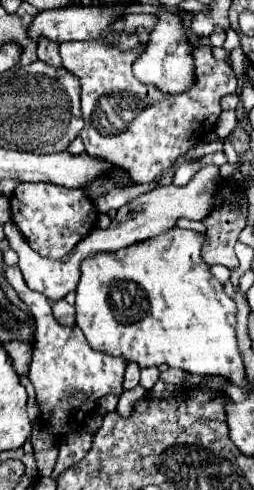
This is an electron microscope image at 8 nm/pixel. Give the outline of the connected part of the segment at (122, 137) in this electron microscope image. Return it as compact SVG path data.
M60 43L62 65L80 77L84 129L80 137L86 153L102 157L130 171L136 183L148 183L164 169L172 167L180 155L192 149L216 123L220 99L234 93L238 81L228 61L212 57L208 45L192 45L196 83L180 95L164 95L156 87L140 83L132 75L132 63L144 45L134 51L118 51L98 43Z

